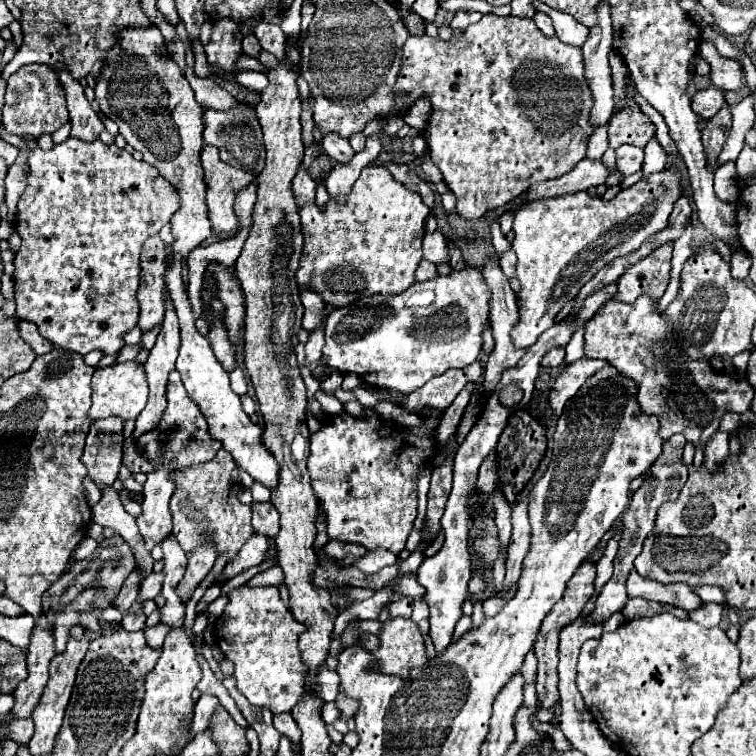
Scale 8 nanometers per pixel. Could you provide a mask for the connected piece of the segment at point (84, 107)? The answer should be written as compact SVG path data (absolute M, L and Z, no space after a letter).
M57 71L59 85L65 91L67 97L67 109L69 109L69 119L71 119L71 135L83 139L83 141L95 141L99 133L105 129L103 121L99 115L91 109L89 101L83 95L83 87L77 79L73 79L67 71Z

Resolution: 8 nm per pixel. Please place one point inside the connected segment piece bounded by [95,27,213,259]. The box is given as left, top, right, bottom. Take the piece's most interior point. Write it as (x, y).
(145, 93)

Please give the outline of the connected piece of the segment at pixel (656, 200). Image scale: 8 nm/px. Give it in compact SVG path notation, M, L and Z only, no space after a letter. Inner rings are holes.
M675 165L665 167L659 173L653 173L635 185L623 189L615 199L603 201L601 197L589 197L585 191L569 193L559 197L545 197L537 201L529 201L523 205L514 217L512 230L515 233L512 248L517 256L516 268L521 289L517 291L519 301L519 323L511 331L511 343L515 349L529 349L537 343L539 335L547 331L553 323L561 307L571 301L577 291L605 265L613 259L637 251L641 243L653 233L661 231L667 225L667 219L673 211L675 201L681 197L681 173Z

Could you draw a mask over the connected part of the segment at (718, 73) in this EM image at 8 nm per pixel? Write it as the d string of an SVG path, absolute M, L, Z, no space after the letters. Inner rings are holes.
M703 41L701 43L701 57L709 61L711 65L711 83L719 89L741 89L743 85L743 71L741 65L735 59L723 57L713 43Z

